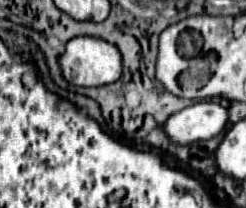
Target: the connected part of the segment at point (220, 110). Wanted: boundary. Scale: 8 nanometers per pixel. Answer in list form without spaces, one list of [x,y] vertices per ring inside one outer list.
[[[199,101],[179,113],[173,113],[163,123],[163,131],[175,145],[189,145],[219,135],[227,125],[227,119],[229,113],[219,103]]]

